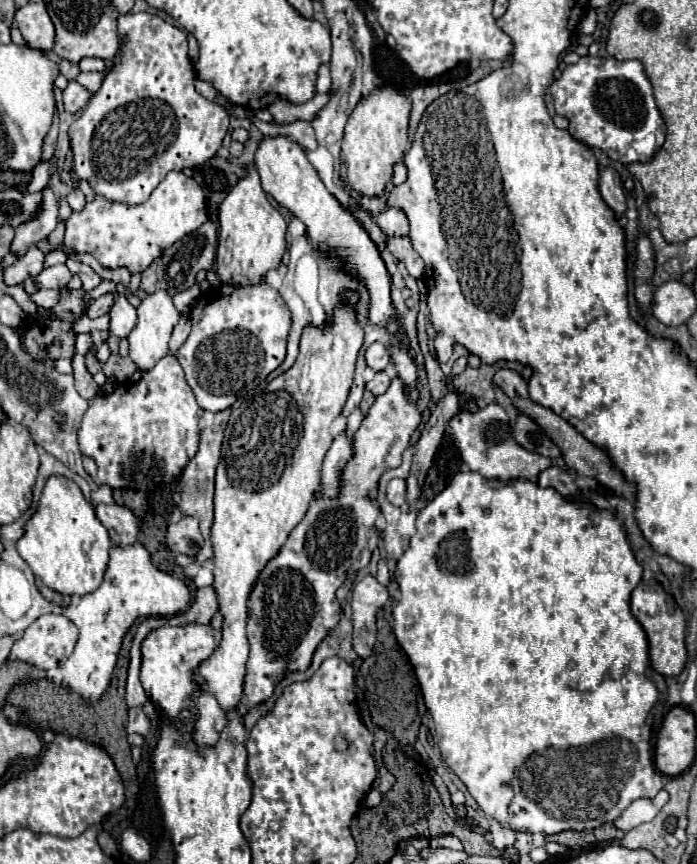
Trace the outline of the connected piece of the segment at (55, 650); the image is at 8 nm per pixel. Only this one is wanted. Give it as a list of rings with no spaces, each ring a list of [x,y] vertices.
[[[40,616],[12,646],[8,660],[20,660],[38,670],[62,664],[74,650],[78,630],[66,616]]]

